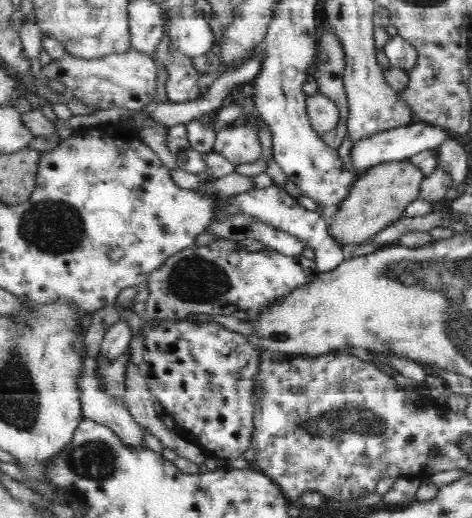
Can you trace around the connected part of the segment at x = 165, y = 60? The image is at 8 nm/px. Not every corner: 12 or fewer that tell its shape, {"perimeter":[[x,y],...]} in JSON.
{"perimeter":[[163,36],[155,55],[168,73],[168,100],[203,94],[192,58]]}

